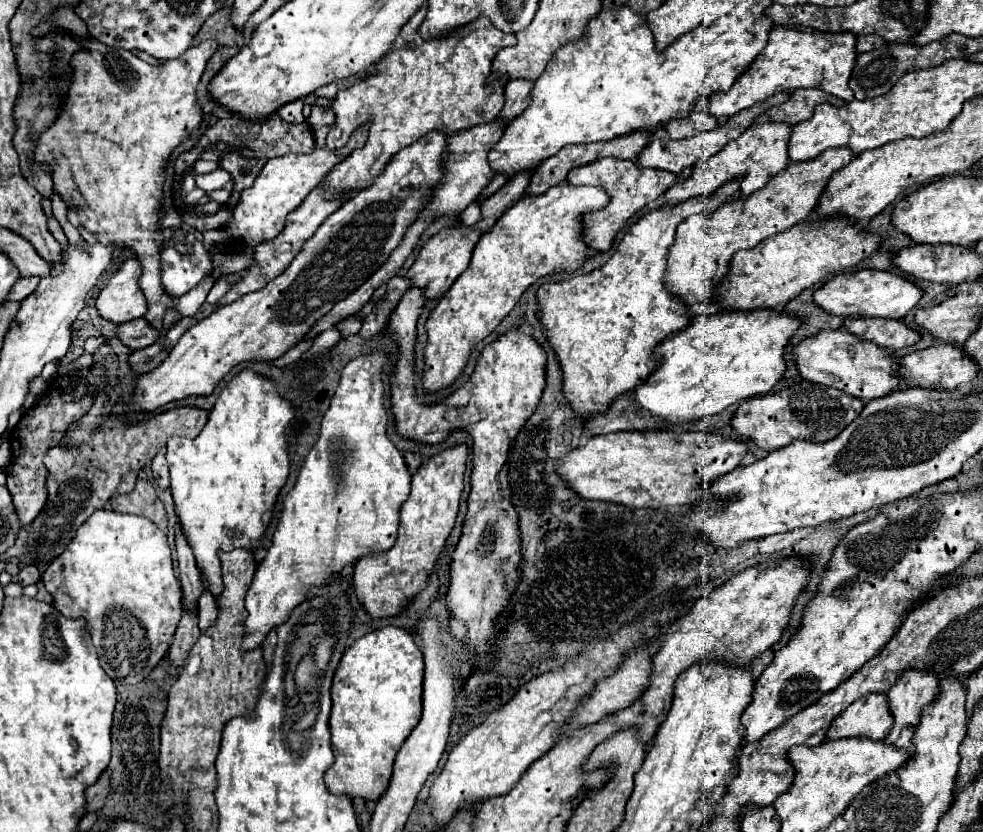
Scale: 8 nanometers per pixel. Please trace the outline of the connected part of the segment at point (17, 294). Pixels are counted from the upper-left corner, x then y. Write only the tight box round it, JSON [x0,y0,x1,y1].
[7,276,39,302]

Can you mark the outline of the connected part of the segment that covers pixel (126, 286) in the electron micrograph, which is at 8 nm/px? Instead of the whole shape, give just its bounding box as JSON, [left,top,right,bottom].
[95,258,147,324]

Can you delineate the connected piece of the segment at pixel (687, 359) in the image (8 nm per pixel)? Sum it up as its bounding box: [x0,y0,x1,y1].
[633,308,801,426]

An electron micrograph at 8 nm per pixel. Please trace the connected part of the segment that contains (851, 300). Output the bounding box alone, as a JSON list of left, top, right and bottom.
[815,270,923,318]

